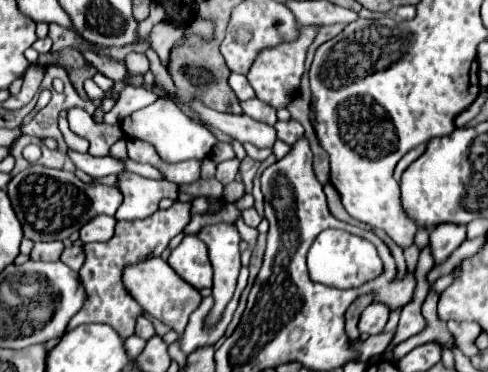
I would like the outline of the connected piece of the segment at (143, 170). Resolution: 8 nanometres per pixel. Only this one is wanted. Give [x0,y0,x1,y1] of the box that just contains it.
[124,160,164,180]

